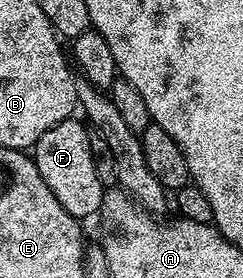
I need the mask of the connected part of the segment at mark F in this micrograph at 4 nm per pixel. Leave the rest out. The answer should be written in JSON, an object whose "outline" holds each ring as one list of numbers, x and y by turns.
{"outline":[[68,119,57,123,57,127,49,127,41,139,33,147,33,160,37,171,41,171,41,179,53,191,57,203,69,211,69,215,86,219,100,212,103,207,105,186,97,175,95,156,91,150,91,133,82,120]]}

